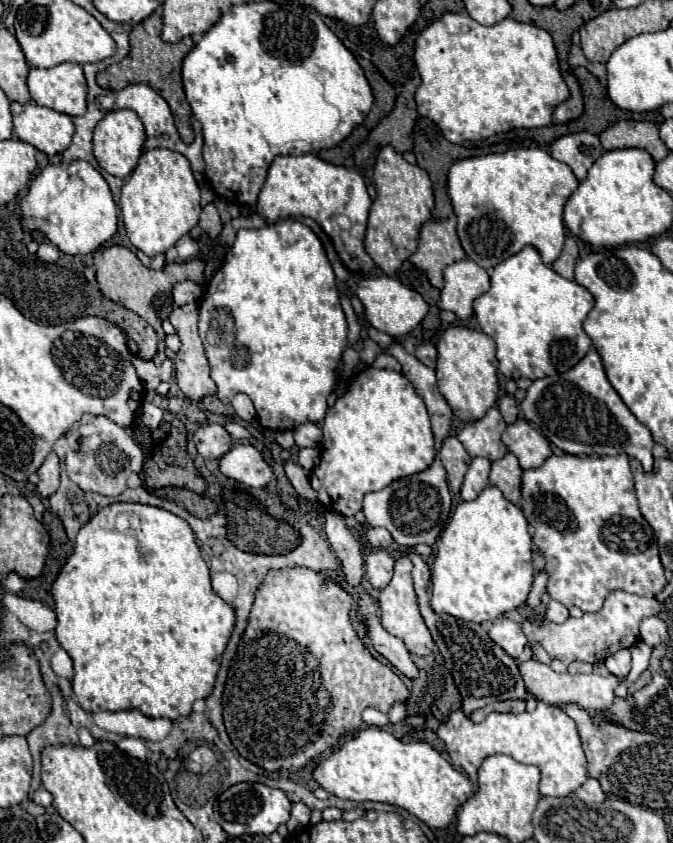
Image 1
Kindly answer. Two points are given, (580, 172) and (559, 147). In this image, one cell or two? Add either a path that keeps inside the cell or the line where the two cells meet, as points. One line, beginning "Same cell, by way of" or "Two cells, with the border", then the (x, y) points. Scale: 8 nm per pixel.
Same cell, by way of (570, 158)

